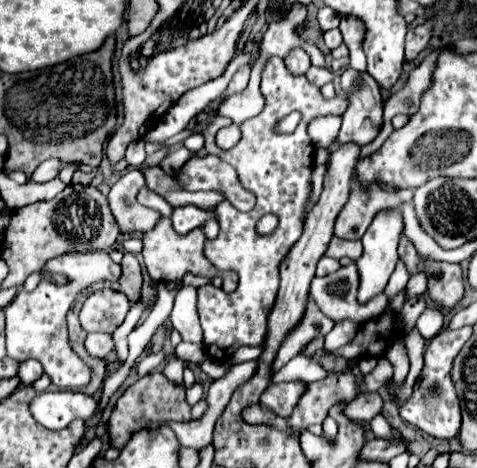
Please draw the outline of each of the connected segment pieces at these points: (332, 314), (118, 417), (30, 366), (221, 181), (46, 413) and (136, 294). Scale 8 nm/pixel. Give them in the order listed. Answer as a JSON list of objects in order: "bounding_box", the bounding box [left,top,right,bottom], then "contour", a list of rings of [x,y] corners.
[{"bounding_box":[309,264,387,320],"contour":[[[349,264],[339,268],[333,274],[327,274],[323,278],[315,276],[311,282],[311,292],[309,296],[317,304],[317,308],[331,320],[369,320],[377,318],[383,308],[387,306],[385,294],[375,296],[367,304],[357,302],[357,286],[359,286],[359,276],[357,276],[357,266]]]},{"bounding_box":[109,372,191,448],"contour":[[[161,372],[147,374],[139,378],[133,386],[129,386],[119,400],[113,406],[111,418],[109,418],[109,434],[111,434],[111,444],[115,448],[123,448],[127,444],[129,436],[143,428],[147,422],[167,422],[167,420],[191,420],[191,406],[185,400],[185,390],[169,382]]]},{"bounding_box":[19,360,43,386],"contour":[[[25,360],[21,366],[19,366],[19,378],[21,378],[21,382],[25,384],[25,386],[29,386],[29,384],[33,384],[39,376],[43,374],[43,368],[41,368],[41,364],[37,362],[37,360]]]},{"bounding_box":[173,158,255,212],"contour":[[[191,158],[173,176],[181,190],[219,190],[239,210],[249,212],[255,206],[255,194],[239,184],[235,168],[219,158]]]},{"bounding_box":[31,394,99,430],"contour":[[[37,394],[31,402],[31,414],[49,430],[61,430],[71,420],[87,420],[97,412],[99,402],[87,394]]]},{"bounding_box":[115,252,143,302],"contour":[[[127,252],[123,256],[123,276],[115,284],[115,290],[129,296],[129,302],[139,302],[141,300],[141,288],[143,288],[141,264],[133,254]]]}]

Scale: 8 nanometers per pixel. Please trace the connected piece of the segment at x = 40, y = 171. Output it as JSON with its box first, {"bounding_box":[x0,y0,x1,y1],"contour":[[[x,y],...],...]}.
{"bounding_box":[29,158,79,182],"contour":[[[51,158],[51,160],[45,160],[45,162],[35,170],[35,174],[29,178],[29,182],[47,182],[47,180],[53,180],[65,166],[69,166],[69,168],[73,168],[73,170],[79,170],[79,164]]]}

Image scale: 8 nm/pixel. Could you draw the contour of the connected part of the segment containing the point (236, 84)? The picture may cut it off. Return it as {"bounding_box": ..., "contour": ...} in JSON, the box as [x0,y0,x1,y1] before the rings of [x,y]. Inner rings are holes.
{"bounding_box":[221,64,251,102],"contour":[[[249,64],[241,66],[241,68],[235,72],[235,76],[233,76],[231,84],[227,86],[227,90],[225,90],[225,94],[223,94],[221,102],[223,102],[223,100],[227,100],[229,96],[233,96],[233,94],[237,94],[237,92],[241,92],[241,90],[245,90],[245,88],[247,88],[247,82],[249,82],[249,72],[251,72],[251,66],[249,66]]]}

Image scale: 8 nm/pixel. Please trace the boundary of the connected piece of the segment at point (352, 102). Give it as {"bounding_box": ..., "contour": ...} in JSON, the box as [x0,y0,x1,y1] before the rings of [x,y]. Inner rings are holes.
{"bounding_box":[337,68,383,146],"contour":[[[347,68],[345,72],[341,72],[341,90],[349,98],[349,106],[347,106],[347,112],[343,114],[343,124],[341,124],[341,130],[337,134],[337,142],[339,144],[355,142],[355,144],[363,146],[379,134],[379,128],[383,124],[381,88],[375,82],[375,78],[369,76],[367,72],[357,72],[353,68]]]}

